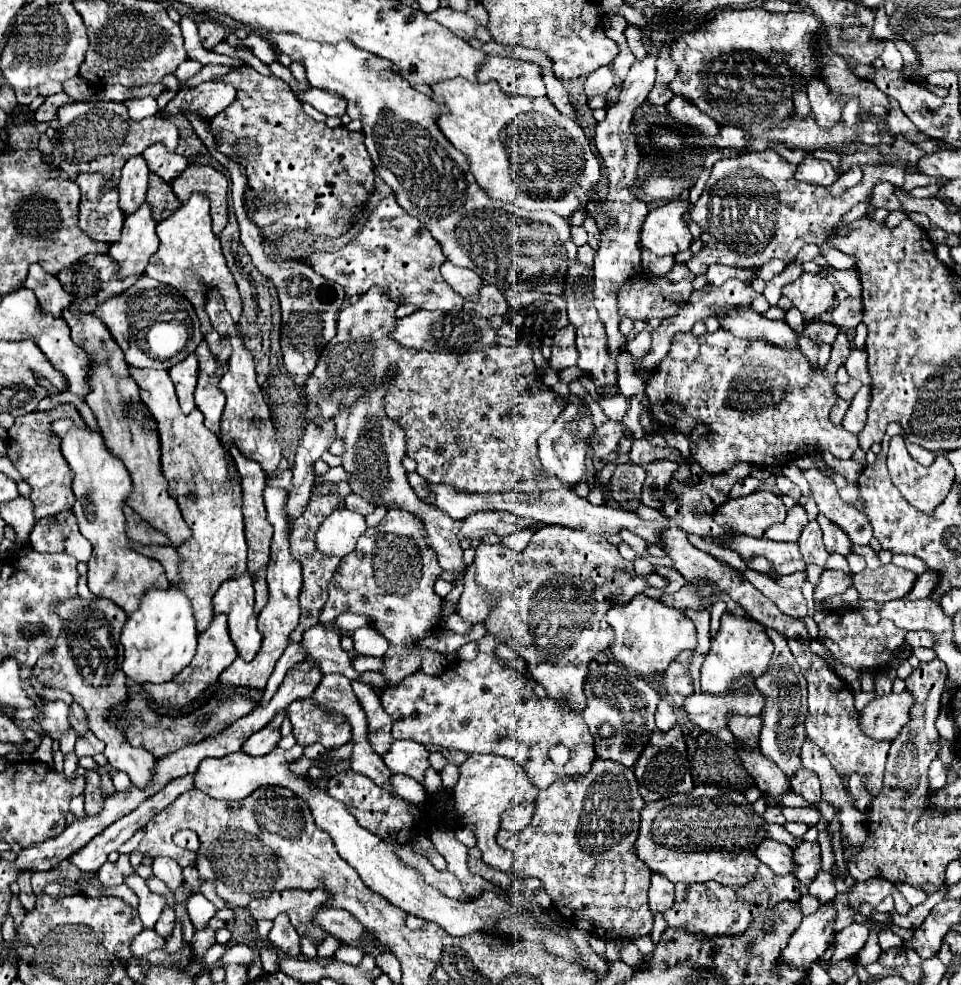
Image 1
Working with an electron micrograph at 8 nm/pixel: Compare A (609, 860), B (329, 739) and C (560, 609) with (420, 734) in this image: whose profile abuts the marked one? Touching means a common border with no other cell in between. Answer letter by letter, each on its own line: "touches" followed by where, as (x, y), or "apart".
A: touches (569, 778)
B: apart
C: touches (563, 705)

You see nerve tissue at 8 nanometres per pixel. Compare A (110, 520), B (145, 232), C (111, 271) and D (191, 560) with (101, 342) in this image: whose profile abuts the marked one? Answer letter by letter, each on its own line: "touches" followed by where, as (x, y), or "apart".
A: touches (122, 462)
B: apart
C: touches (79, 316)
D: touches (160, 455)

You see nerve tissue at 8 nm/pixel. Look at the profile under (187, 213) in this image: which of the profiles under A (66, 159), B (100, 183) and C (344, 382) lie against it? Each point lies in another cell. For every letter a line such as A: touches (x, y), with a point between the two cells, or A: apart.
A: apart
B: apart
C: apart

